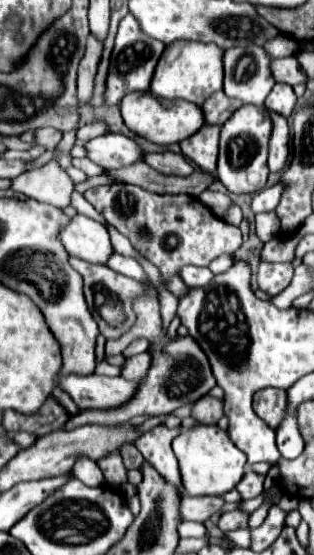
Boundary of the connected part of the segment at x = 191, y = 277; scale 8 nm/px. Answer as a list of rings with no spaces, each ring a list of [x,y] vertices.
[[[193,265],[181,267],[179,275],[185,281],[185,285],[189,285],[189,287],[203,287],[213,279],[213,273],[207,267],[193,267]]]

